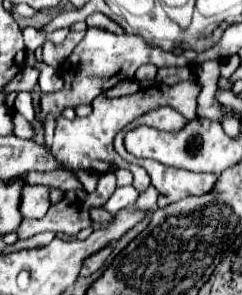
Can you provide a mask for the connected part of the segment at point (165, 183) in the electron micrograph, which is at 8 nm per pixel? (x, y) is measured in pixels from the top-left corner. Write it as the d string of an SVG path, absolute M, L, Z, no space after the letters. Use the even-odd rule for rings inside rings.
M121 130L115 136L115 150L131 164L139 164L147 170L147 174L151 176L151 184L159 190L159 208L169 206L171 202L177 202L181 198L187 196L201 196L211 192L213 184L215 184L215 174L207 174L207 172L189 172L189 170L179 170L179 168L171 168L165 164L159 164L155 160L143 160L143 158L135 158L133 154L129 154L123 146L123 138L125 138L125 130Z

